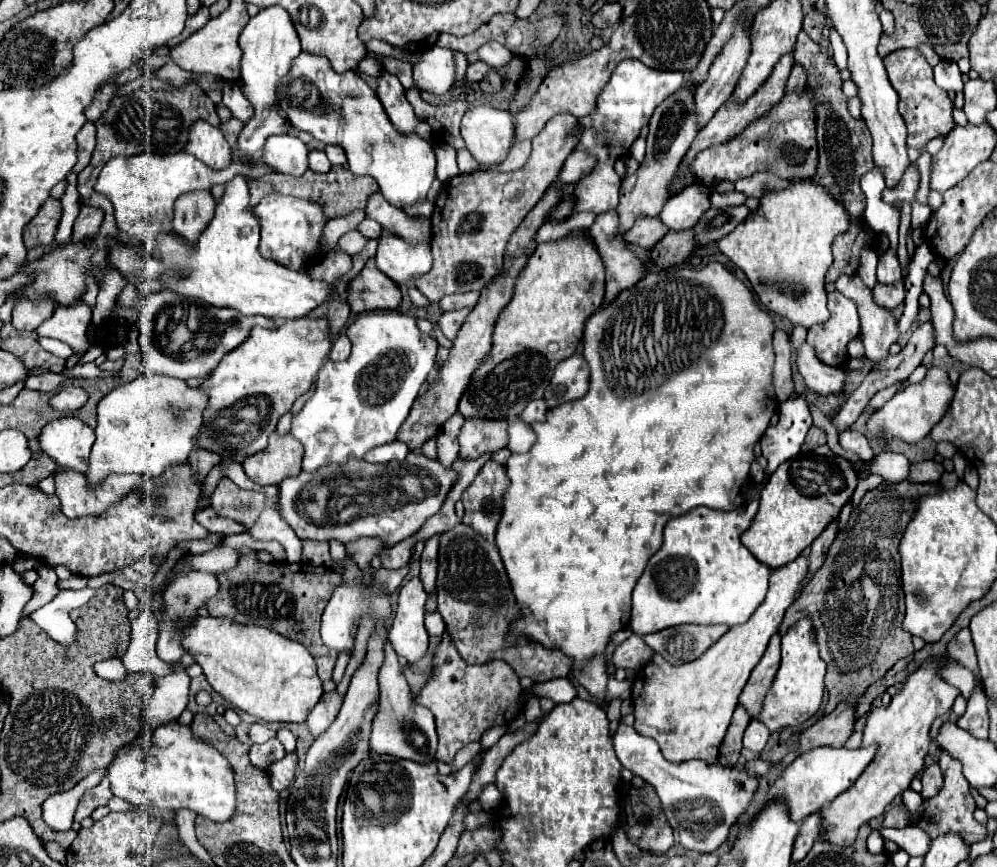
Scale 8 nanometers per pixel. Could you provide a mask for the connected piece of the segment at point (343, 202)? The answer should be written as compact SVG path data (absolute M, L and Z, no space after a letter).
M333 165L327 173L315 173L311 169L307 169L305 175L295 177L295 175L279 175L275 173L275 185L271 185L271 191L279 191L279 193L289 193L295 197L309 197L317 203L323 205L325 213L329 213L329 219L339 217L339 215L347 215L353 209L365 209L367 199L377 193L377 181L373 181L373 177L367 175L353 175L347 167L343 165Z

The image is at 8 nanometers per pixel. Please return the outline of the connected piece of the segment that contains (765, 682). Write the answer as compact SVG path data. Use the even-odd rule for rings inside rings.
M775 633L769 641L769 647L767 647L763 659L753 669L753 673L739 697L739 703L745 703L745 709L749 711L751 717L757 717L757 713L761 711L761 701L779 669L779 651L781 651L781 635Z

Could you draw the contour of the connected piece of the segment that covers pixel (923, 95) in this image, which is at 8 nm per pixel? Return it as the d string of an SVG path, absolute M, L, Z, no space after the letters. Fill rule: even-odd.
M899 49L889 53L887 57L883 57L889 81L893 85L893 89L899 93L899 111L903 115L903 121L907 125L907 147L913 147L917 151L921 151L921 155L916 163L921 174L919 189L917 191L917 200L920 203L927 204L928 194L930 193L930 162L931 155L925 151L925 145L939 137L939 135L947 135L953 129L953 101L949 99L947 91L943 91L941 87L937 87L935 79L933 79L933 67L925 61L925 57L921 57L915 49Z

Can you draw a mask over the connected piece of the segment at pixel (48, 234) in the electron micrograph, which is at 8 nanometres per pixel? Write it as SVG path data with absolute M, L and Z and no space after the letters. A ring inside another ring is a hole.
M49 197L49 201L45 201L45 205L39 209L39 213L33 217L33 221L29 221L29 225L25 227L25 245L27 249L45 243L51 245L59 227L63 215L63 205L61 199Z

